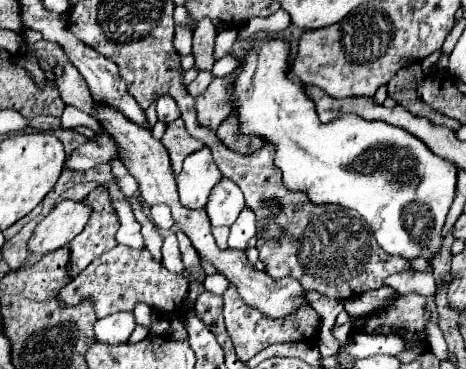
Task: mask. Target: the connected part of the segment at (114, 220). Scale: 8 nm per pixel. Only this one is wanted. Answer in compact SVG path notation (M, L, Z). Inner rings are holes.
M96 187L86 199L94 213L86 223L84 231L68 243L70 247L70 277L76 277L82 269L90 265L92 259L110 251L116 245L116 231L120 227L120 219L110 201L110 193L106 187Z

